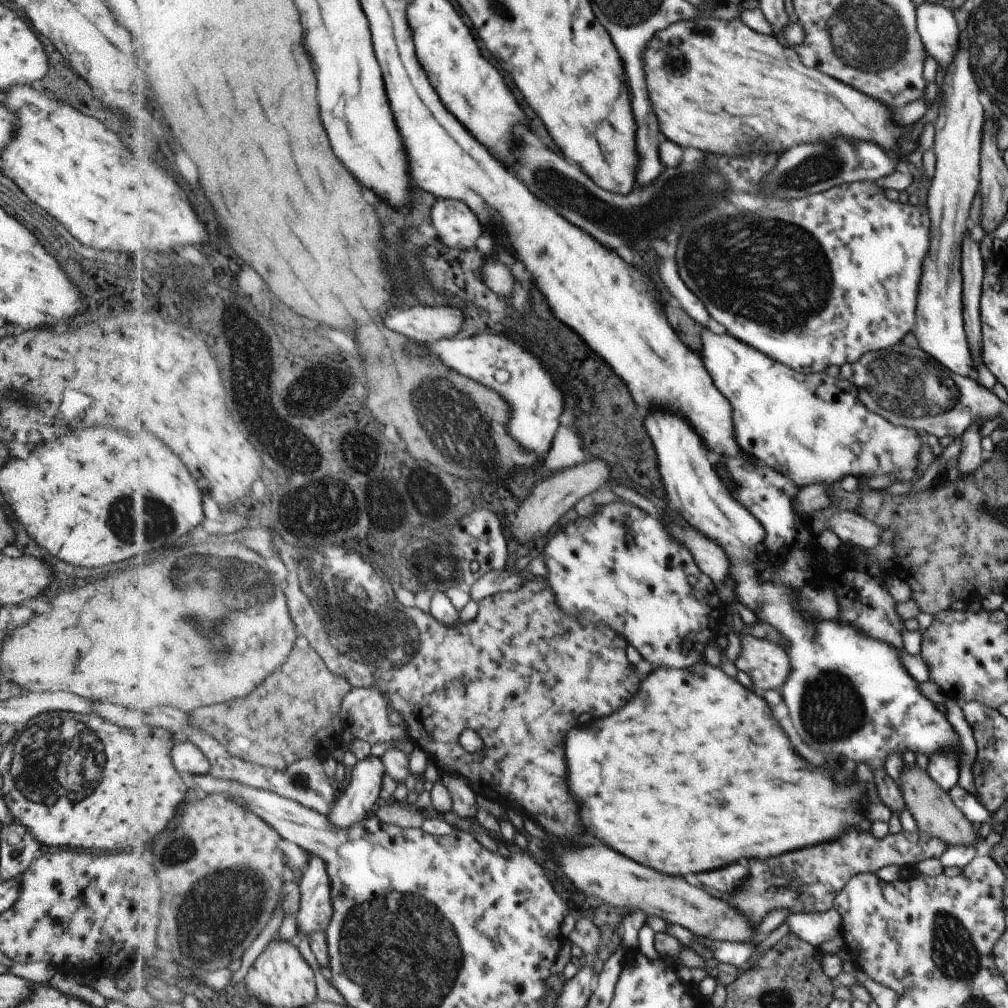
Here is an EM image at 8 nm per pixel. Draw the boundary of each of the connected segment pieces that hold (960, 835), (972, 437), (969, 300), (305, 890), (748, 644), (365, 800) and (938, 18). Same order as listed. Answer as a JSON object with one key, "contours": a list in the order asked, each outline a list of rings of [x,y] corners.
{"contours":[[[[911,765],[901,769],[898,776],[898,786],[902,797],[913,820],[916,822],[917,830],[939,837],[948,846],[967,846],[973,842],[973,828],[971,821],[957,807],[949,796],[949,792],[941,788],[935,780],[928,775],[926,770],[921,770],[918,765]]],[[[972,423],[972,426],[961,434],[960,451],[956,457],[956,467],[961,477],[974,473],[985,460],[986,454],[980,446],[980,425],[981,423]]],[[[967,240],[967,244],[963,244],[963,306],[967,304],[966,336],[974,364],[977,364],[981,350],[981,330],[979,330],[981,278],[983,278],[983,264],[978,244],[973,240]]],[[[311,856],[309,868],[299,883],[300,908],[296,915],[298,932],[304,933],[309,940],[313,933],[325,933],[334,915],[332,882],[326,862],[321,857]]],[[[745,636],[741,642],[740,656],[733,662],[745,672],[761,690],[781,688],[791,672],[791,658],[783,646],[769,640]]],[[[373,754],[358,761],[349,784],[340,790],[331,814],[321,817],[325,826],[350,827],[372,814],[381,802],[386,766]]],[[[921,3],[916,6],[916,28],[919,36],[926,45],[926,53],[932,58],[941,70],[946,71],[953,57],[960,48],[960,31],[953,19],[953,13],[949,9],[931,3]]]]}

